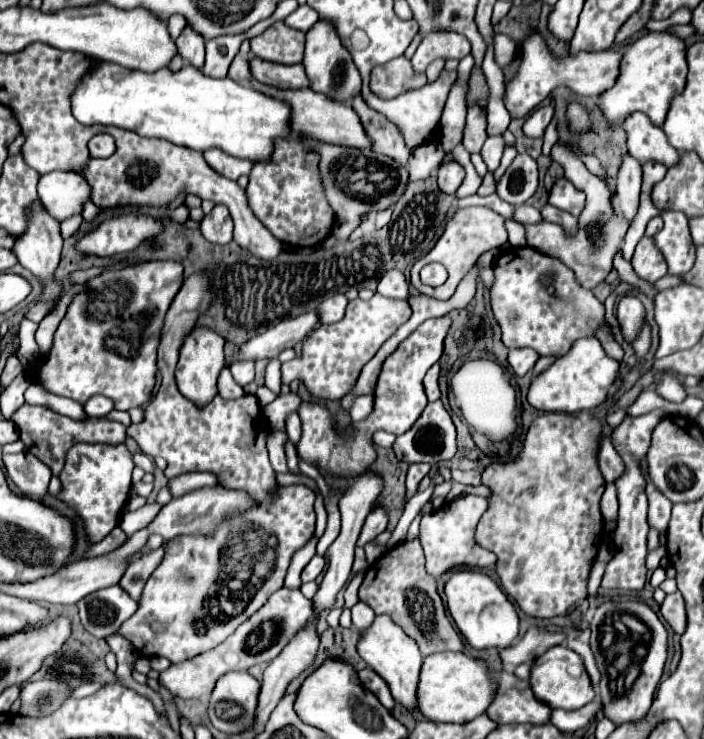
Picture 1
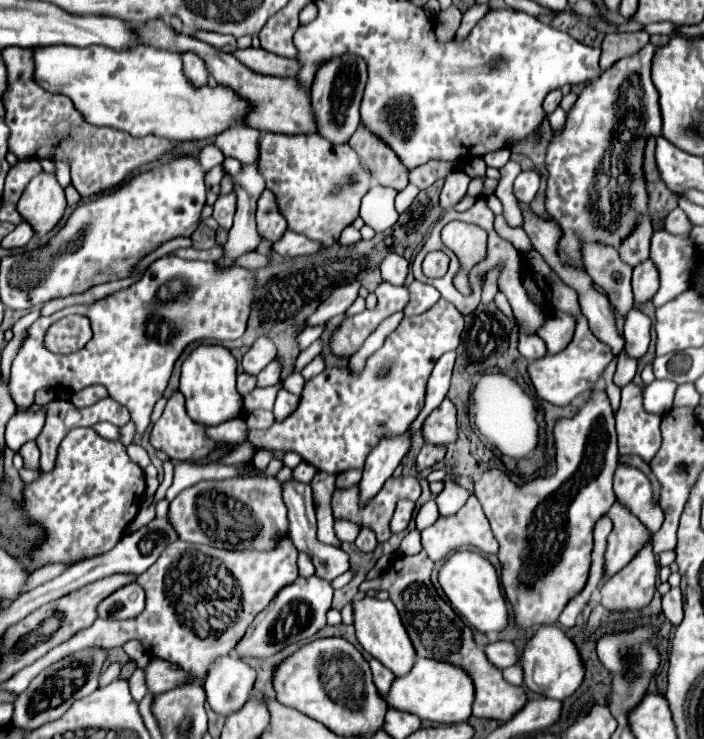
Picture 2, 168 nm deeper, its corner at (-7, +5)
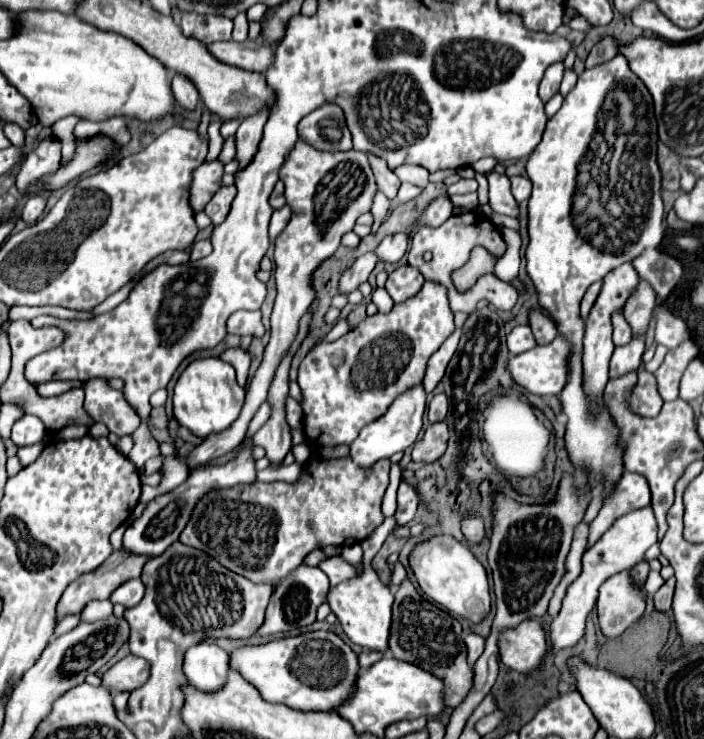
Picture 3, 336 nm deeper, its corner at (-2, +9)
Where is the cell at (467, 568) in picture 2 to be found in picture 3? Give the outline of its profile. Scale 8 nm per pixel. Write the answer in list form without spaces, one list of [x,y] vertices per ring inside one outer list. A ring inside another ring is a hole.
[[[434,534],[416,544],[408,556],[408,566],[416,576],[422,594],[444,610],[466,618],[468,622],[480,622],[490,612],[490,586],[484,566],[474,554],[446,534]]]

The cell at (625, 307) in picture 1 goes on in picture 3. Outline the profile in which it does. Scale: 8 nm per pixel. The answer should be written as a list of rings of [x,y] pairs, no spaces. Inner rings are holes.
[[[632,338],[630,344],[626,346],[618,346],[612,354],[612,360],[610,360],[610,380],[614,378],[620,378],[628,372],[636,372],[642,364],[642,352],[644,352],[644,338]]]

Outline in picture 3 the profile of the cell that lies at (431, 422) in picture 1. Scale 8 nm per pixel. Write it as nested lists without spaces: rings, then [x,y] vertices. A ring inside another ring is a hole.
[[[436,394],[428,404],[428,420],[440,422],[446,418],[446,412],[448,412],[448,398],[444,394]]]

